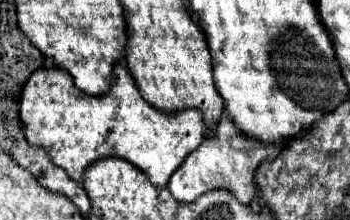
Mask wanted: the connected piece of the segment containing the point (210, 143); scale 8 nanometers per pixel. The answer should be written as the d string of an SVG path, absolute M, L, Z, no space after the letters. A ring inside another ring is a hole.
M221 118L217 130L209 138L205 138L197 150L189 154L179 170L171 176L167 188L177 202L187 204L209 190L229 190L241 204L251 204L257 196L255 170L263 160L273 160L273 156L279 152L281 146L247 138L229 118Z

